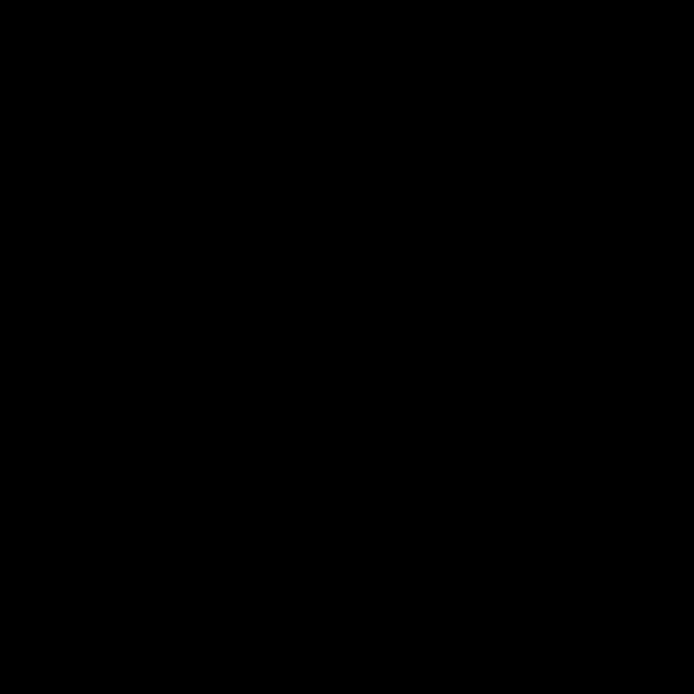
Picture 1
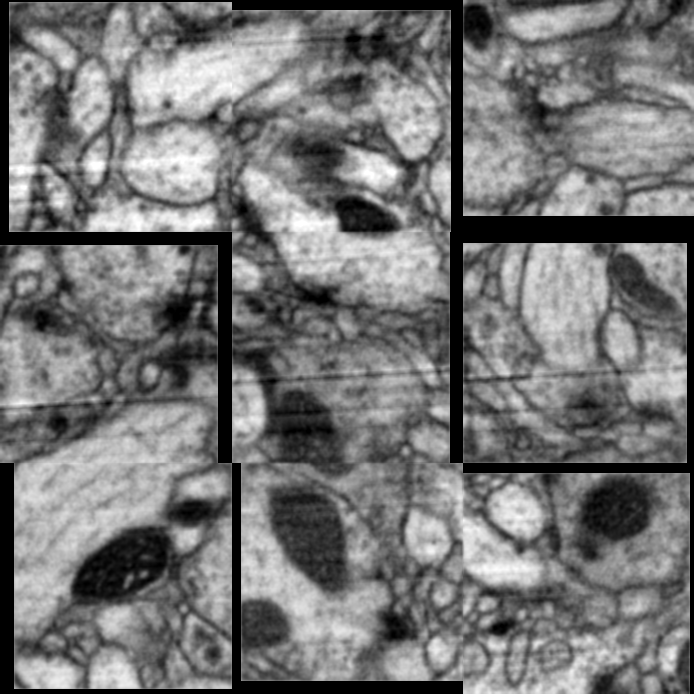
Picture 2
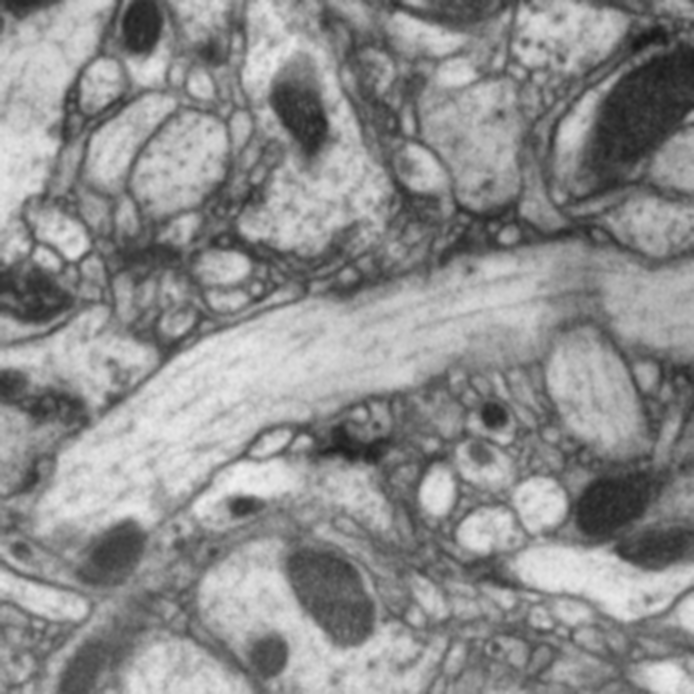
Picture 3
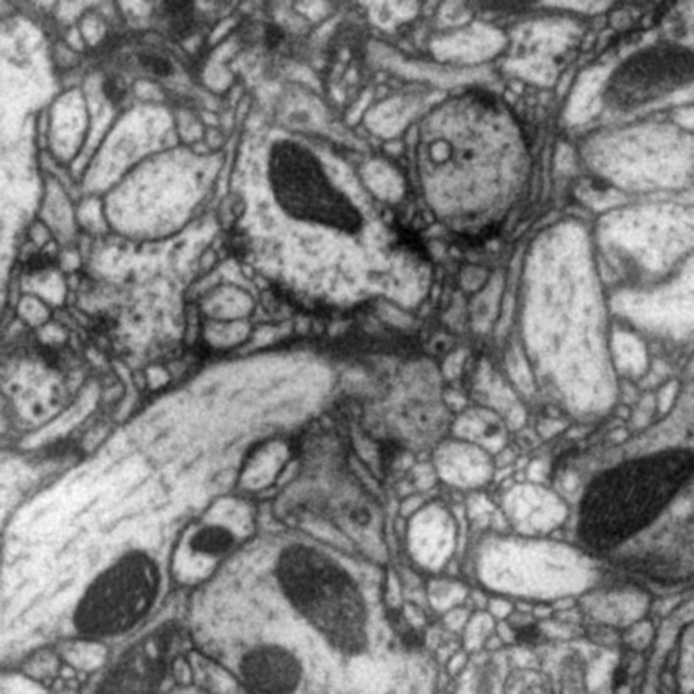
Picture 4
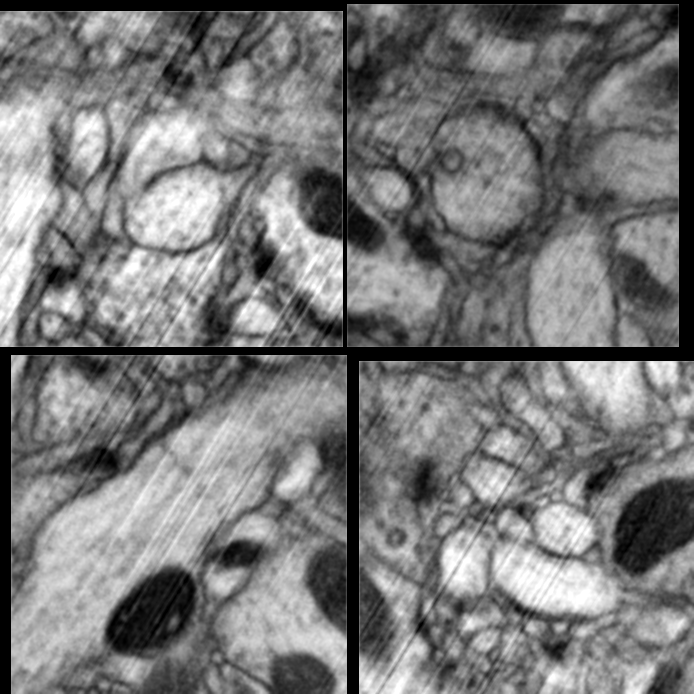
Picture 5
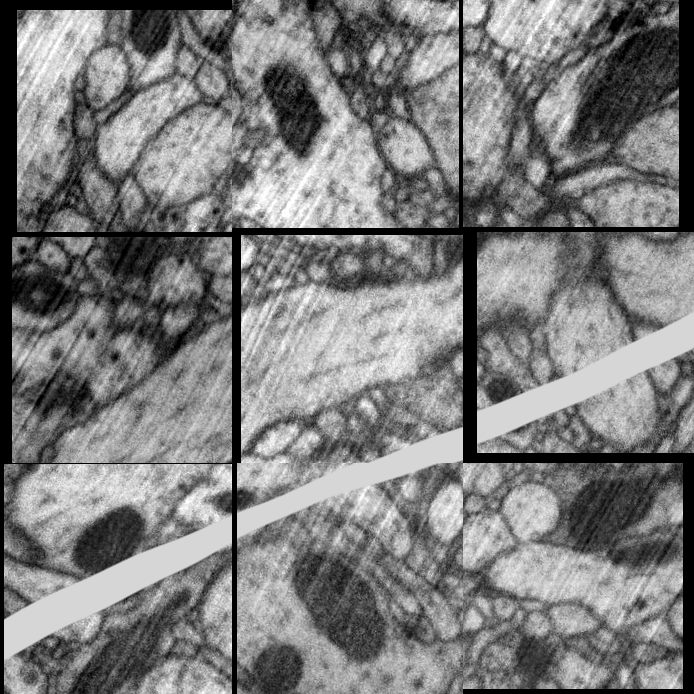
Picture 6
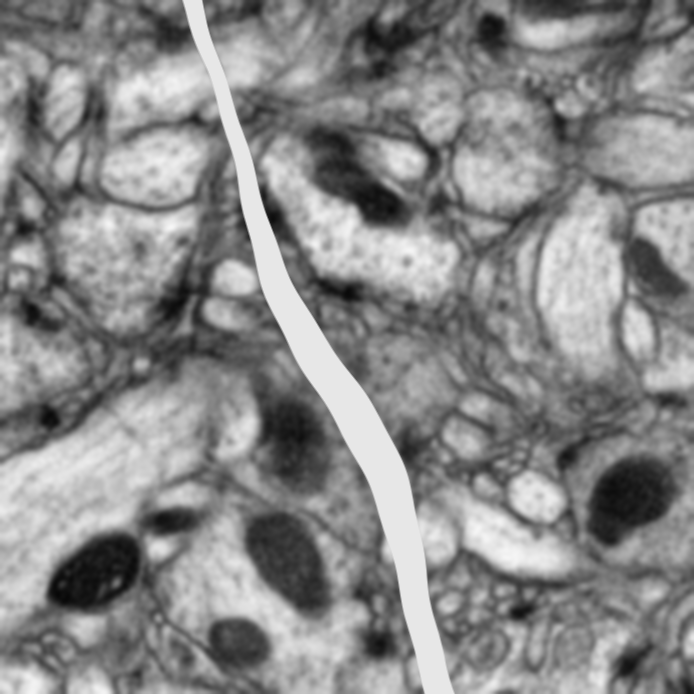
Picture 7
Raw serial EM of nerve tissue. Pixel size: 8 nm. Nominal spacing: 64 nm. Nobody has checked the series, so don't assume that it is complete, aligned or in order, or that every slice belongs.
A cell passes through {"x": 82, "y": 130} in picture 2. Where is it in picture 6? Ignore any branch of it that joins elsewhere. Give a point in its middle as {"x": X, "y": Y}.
{"x": 107, "y": 77}

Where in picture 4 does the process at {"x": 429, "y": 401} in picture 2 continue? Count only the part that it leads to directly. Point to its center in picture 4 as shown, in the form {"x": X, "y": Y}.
{"x": 481, "y": 425}

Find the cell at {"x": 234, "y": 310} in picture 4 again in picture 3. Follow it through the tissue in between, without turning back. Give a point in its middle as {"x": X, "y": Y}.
{"x": 213, "y": 267}

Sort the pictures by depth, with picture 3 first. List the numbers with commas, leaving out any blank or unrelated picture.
3, 6, 4, 5, 7, 2

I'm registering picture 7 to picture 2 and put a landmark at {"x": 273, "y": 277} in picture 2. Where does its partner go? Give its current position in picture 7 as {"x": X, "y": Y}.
{"x": 298, "y": 272}

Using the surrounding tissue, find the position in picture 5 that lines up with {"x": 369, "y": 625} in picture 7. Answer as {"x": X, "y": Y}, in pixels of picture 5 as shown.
{"x": 428, "y": 658}

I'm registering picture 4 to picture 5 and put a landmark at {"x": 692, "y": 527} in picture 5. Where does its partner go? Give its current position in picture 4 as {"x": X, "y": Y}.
{"x": 656, "y": 506}

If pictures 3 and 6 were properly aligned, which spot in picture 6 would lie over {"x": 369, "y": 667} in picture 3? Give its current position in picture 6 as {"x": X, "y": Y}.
{"x": 383, "y": 684}

